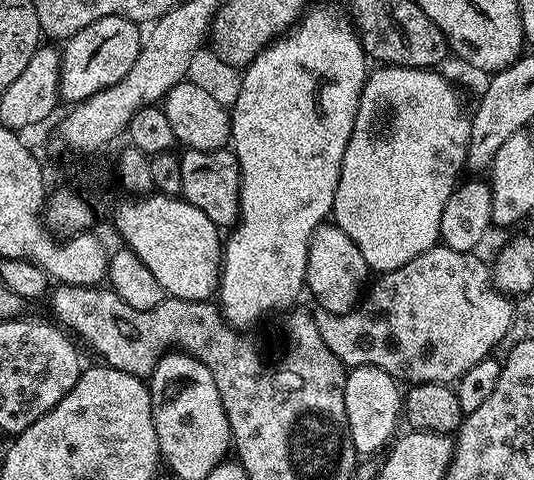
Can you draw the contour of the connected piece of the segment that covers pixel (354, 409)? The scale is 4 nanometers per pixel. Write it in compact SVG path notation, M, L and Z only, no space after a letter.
M364 365L347 370L344 409L348 413L352 441L359 456L374 457L370 455L376 454L377 451L385 452L391 446L399 430L398 419L400 423L404 415L404 395L401 390L398 392L398 387L400 387L399 380L394 379L384 369Z

